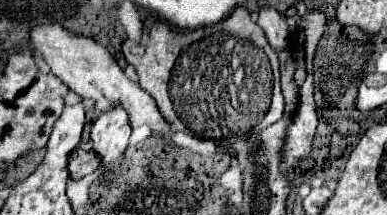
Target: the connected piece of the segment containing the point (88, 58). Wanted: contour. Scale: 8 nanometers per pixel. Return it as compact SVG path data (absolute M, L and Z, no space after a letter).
M47 24L47 26L37 26L31 30L31 42L37 52L41 52L43 60L49 64L51 72L61 78L69 90L79 94L83 100L93 100L97 114L111 110L115 104L123 104L129 114L129 124L131 128L139 128L147 124L151 128L151 134L157 138L169 138L169 126L165 118L159 114L153 98L139 88L137 82L131 82L119 64L113 60L113 56L97 44L93 38L87 36L77 36L69 30L65 30L59 24Z

